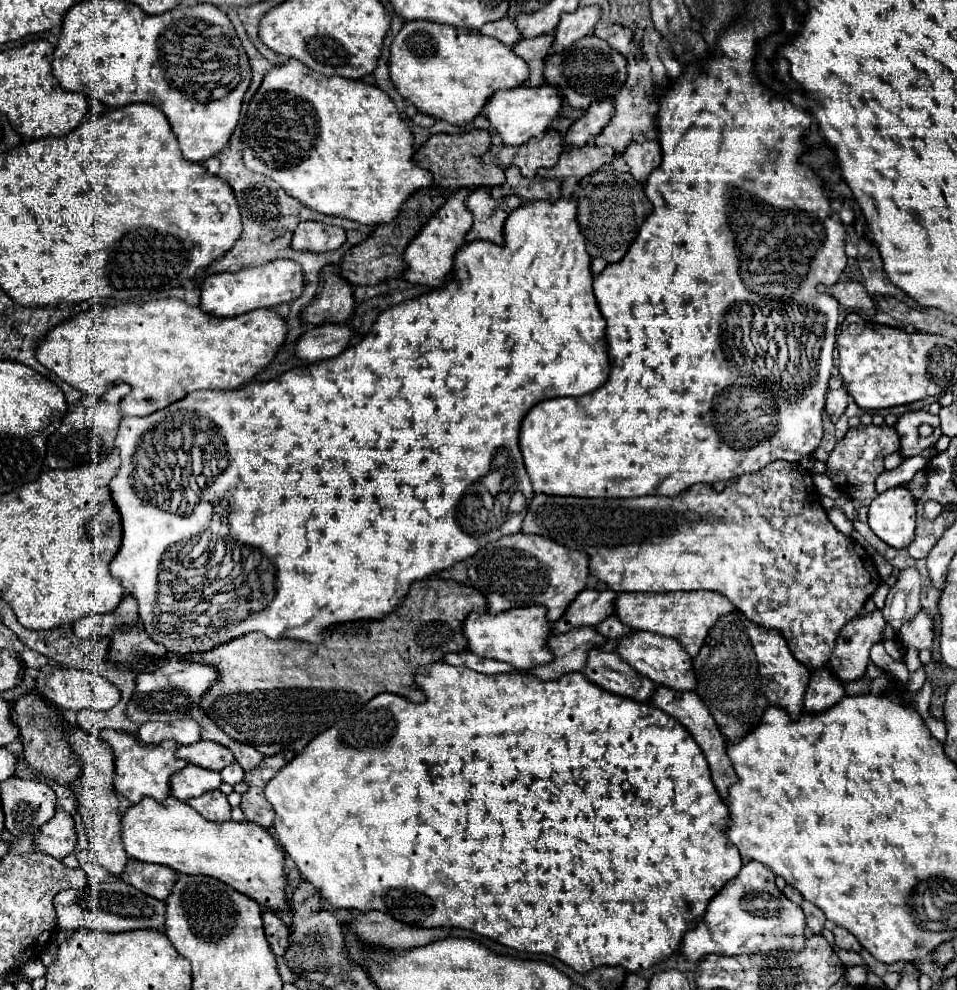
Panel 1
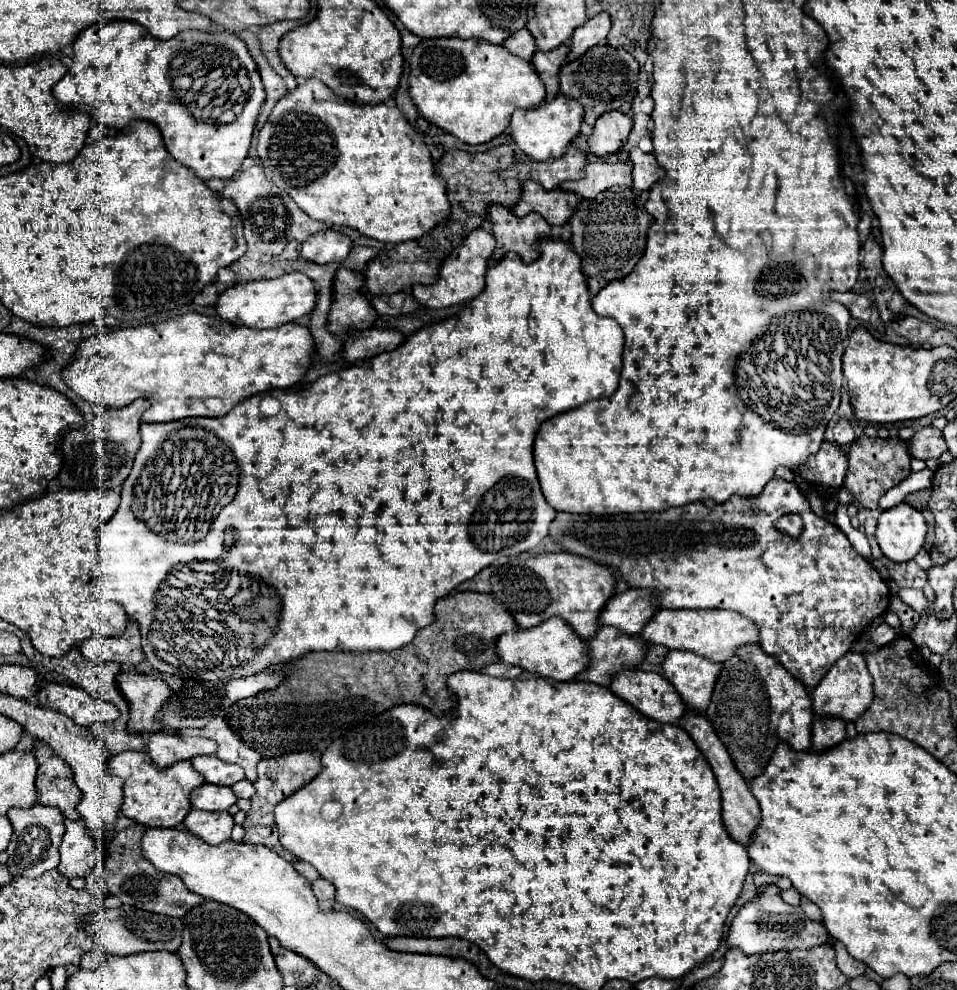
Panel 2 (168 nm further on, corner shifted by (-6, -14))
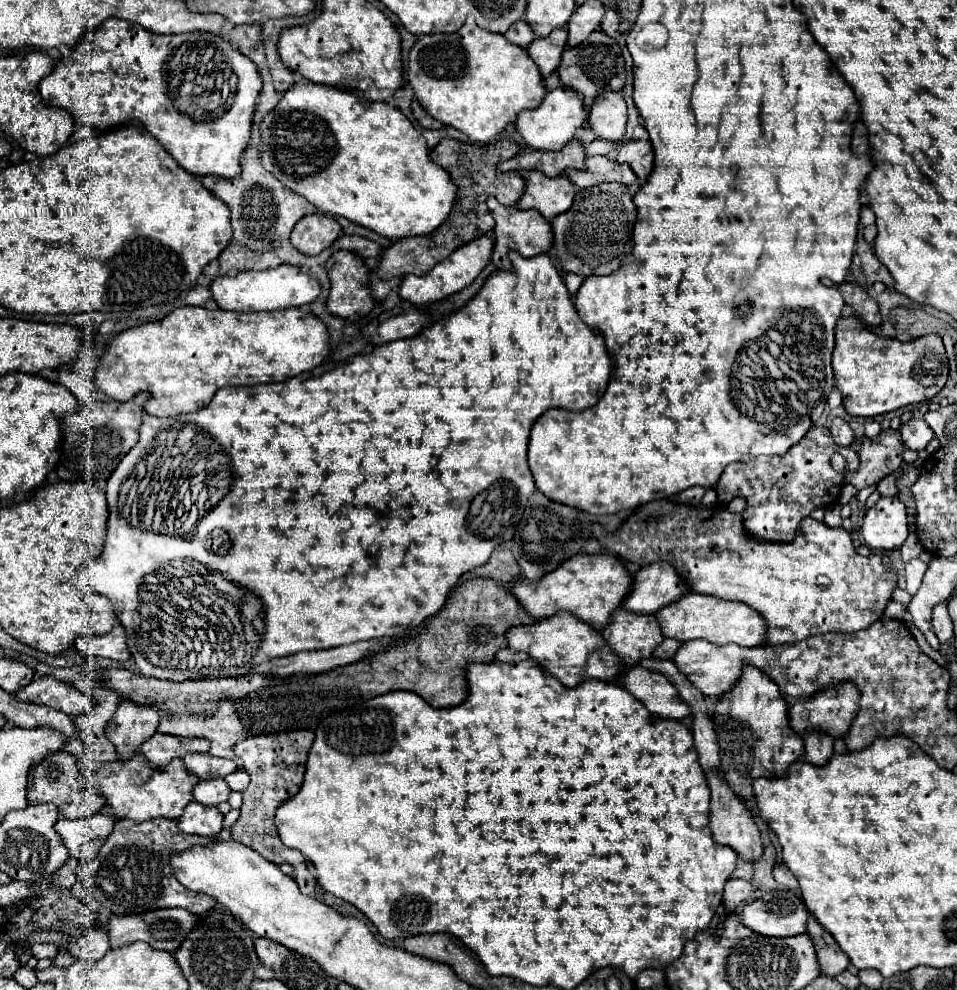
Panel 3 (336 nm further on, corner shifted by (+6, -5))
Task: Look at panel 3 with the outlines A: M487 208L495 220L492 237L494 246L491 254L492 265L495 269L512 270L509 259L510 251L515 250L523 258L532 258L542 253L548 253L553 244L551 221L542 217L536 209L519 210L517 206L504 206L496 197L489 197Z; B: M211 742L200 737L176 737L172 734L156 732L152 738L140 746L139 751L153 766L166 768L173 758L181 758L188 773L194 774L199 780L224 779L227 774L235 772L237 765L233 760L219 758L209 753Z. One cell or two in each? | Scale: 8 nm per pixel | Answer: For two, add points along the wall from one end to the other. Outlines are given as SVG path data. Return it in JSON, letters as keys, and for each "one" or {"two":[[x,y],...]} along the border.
{"A":"one","B":{"two":[[208,753],[188,752],[183,759]]}}

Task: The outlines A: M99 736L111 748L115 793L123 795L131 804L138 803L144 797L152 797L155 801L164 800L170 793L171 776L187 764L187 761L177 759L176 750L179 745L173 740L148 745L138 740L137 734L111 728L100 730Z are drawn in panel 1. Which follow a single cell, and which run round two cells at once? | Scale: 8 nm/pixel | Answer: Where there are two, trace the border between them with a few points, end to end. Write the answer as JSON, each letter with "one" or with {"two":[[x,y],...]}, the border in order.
{"A":"one"}

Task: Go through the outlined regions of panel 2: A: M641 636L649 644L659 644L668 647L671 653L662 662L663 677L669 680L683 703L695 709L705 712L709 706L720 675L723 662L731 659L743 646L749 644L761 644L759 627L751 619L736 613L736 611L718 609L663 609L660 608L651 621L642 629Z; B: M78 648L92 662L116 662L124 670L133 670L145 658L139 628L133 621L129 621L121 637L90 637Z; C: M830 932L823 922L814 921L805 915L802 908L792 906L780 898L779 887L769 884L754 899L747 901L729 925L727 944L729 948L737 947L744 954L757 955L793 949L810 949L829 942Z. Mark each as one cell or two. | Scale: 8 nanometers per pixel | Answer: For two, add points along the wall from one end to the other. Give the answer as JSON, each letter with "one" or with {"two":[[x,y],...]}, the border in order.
{"A":{"two":[[671,650],[692,650],[701,656],[722,663]]},"B":"one","C":"one"}

